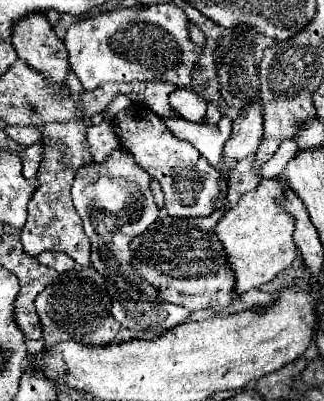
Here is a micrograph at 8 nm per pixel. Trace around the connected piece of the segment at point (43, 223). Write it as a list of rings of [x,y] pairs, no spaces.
[[[47,123],[41,127],[43,131],[43,161],[37,171],[39,187],[29,201],[27,223],[21,229],[21,243],[29,255],[39,255],[43,251],[55,249],[73,257],[79,265],[89,265],[91,241],[87,239],[81,219],[71,201],[71,183],[73,175],[79,167],[89,163],[93,157],[85,147],[85,129],[87,123]]]

